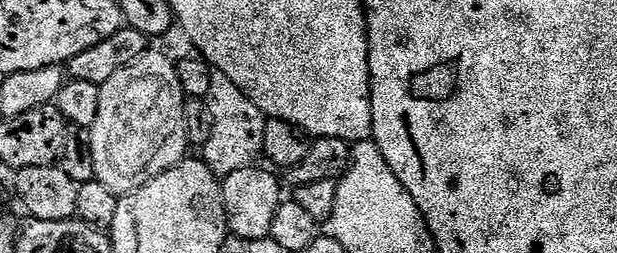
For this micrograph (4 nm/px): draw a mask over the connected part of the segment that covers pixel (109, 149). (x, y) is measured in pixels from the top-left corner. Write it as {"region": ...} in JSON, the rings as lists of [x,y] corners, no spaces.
{"region":[[[150,51],[135,63],[115,71],[111,79],[101,86],[99,95],[99,115],[95,115],[91,135],[91,159],[95,159],[95,180],[103,187],[111,187],[118,195],[134,193],[151,179],[163,175],[171,167],[186,160],[191,146],[187,139],[187,127],[183,123],[183,111],[187,100],[183,87],[179,83],[176,64],[168,61],[161,53]]]}

